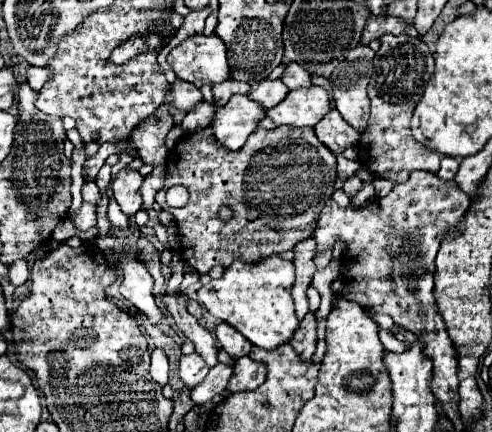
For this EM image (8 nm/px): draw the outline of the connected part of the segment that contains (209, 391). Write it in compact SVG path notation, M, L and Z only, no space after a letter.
M220 364L220 366L210 368L208 378L192 390L192 402L204 404L204 402L208 402L208 398L214 398L216 394L222 394L226 390L226 384L228 384L232 374L234 374L232 364Z

